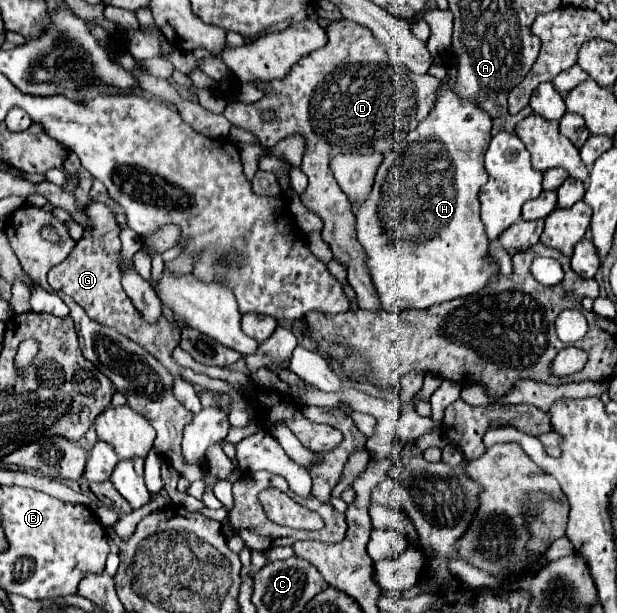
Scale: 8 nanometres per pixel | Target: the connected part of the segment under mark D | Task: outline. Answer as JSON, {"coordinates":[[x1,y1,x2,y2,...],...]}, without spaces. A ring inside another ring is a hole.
{"coordinates":[[347,19,331,21,327,37,327,45,303,57,291,69,287,79,257,83,263,91,267,91,265,99,251,105,239,101,229,103,223,115,233,127,251,131,265,147,275,147,281,139,291,135,301,135,305,139,301,169,309,177,309,185,301,195,301,203,323,219,323,239,329,243,337,261,347,265,347,279,357,293,357,307,365,311,379,311,381,303,367,269,367,257,355,239,351,207,343,205,347,197,331,175,331,159,339,153,387,153,431,113,443,81,433,75,387,69,387,53,373,39,371,31],[261,109,275,109,275,121,265,123,261,119]]}

